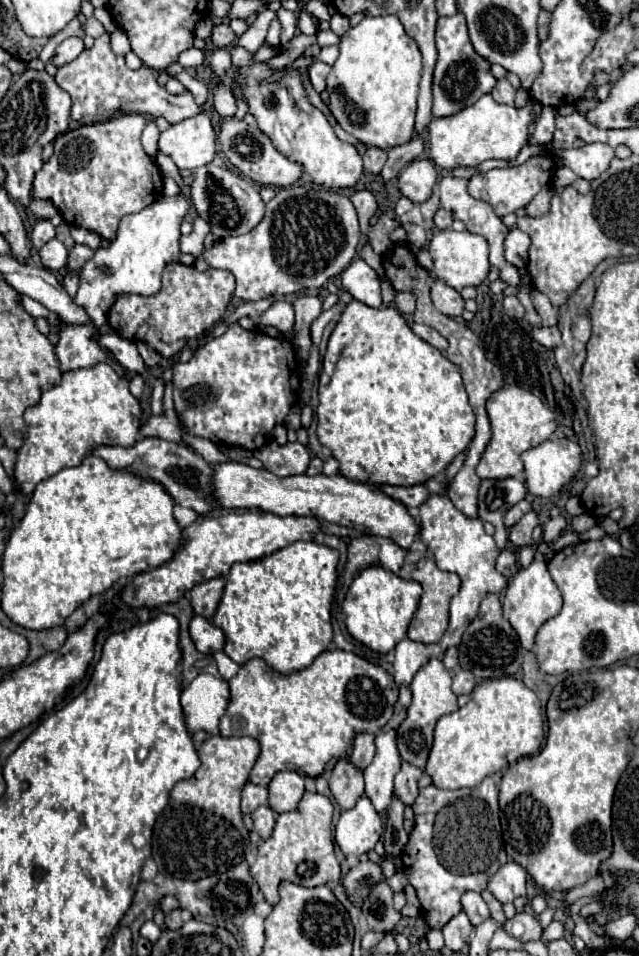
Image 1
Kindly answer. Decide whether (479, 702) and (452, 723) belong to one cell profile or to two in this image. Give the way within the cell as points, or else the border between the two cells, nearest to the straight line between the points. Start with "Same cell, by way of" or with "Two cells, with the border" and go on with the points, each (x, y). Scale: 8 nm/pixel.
Same cell, by way of (484, 706), (476, 718)

